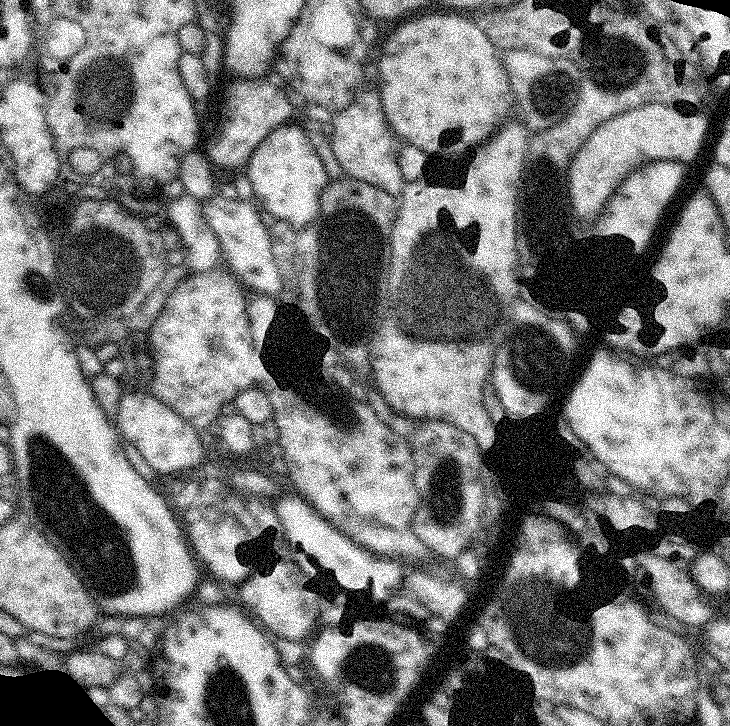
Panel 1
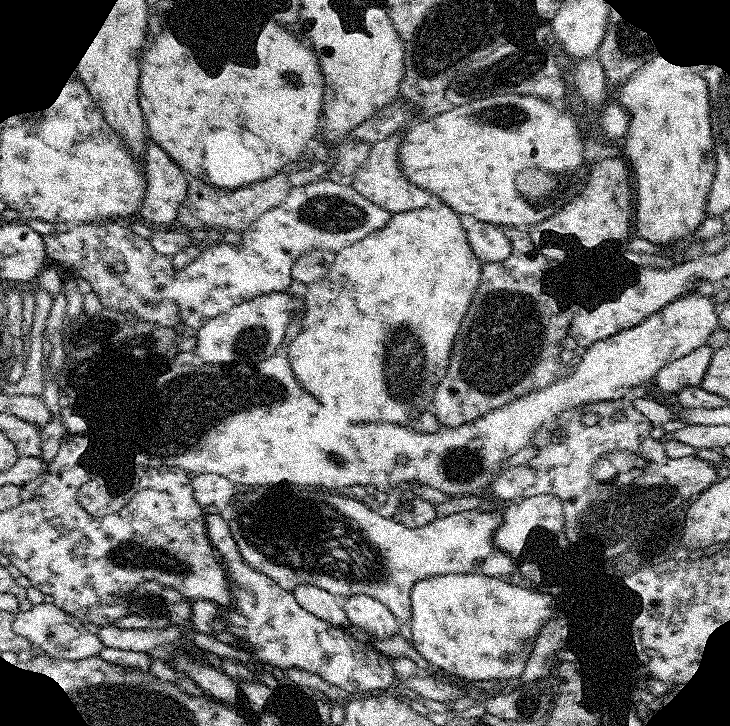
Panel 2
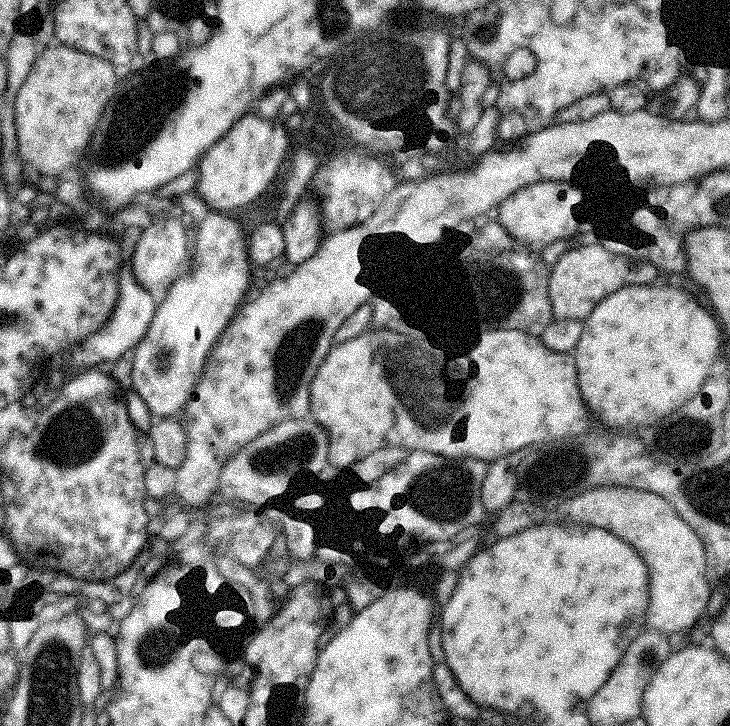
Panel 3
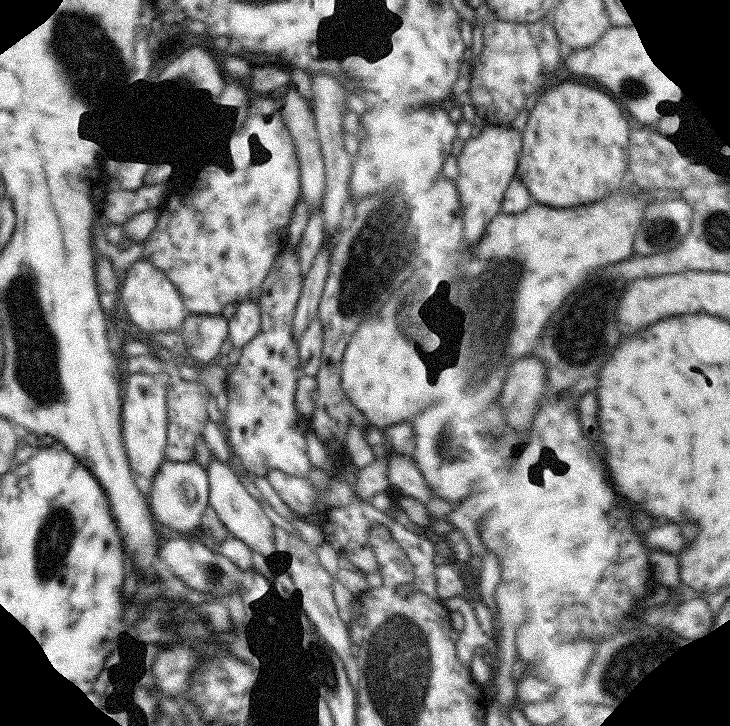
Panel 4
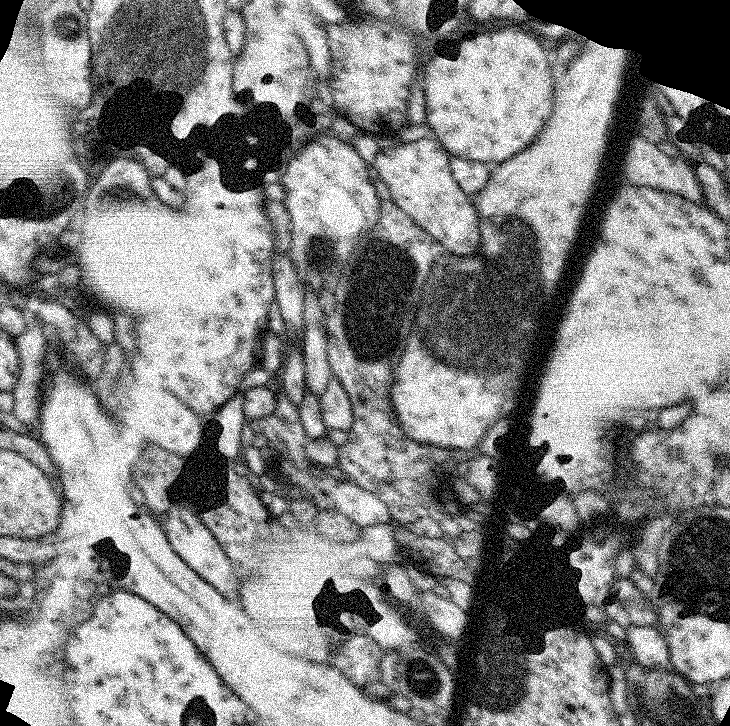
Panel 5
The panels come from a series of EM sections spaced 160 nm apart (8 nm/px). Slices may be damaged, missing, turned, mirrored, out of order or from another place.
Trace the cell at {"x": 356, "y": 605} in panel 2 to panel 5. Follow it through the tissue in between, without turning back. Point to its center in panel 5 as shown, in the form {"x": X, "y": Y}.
{"x": 189, "y": 540}

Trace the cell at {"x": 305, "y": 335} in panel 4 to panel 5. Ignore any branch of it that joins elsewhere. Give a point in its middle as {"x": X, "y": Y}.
{"x": 335, "y": 412}

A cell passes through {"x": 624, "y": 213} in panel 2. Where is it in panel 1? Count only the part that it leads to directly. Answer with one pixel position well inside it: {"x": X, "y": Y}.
{"x": 367, "y": 149}

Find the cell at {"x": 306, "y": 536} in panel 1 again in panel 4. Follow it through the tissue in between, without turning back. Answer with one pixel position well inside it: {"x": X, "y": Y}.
{"x": 237, "y": 510}

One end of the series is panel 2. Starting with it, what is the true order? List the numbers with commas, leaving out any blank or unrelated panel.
2, 3, 1, 4, 5

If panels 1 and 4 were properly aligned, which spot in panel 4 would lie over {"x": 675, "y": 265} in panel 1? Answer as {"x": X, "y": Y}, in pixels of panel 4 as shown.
{"x": 724, "y": 462}

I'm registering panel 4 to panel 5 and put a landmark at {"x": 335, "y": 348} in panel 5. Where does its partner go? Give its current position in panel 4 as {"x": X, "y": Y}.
{"x": 332, "y": 296}

